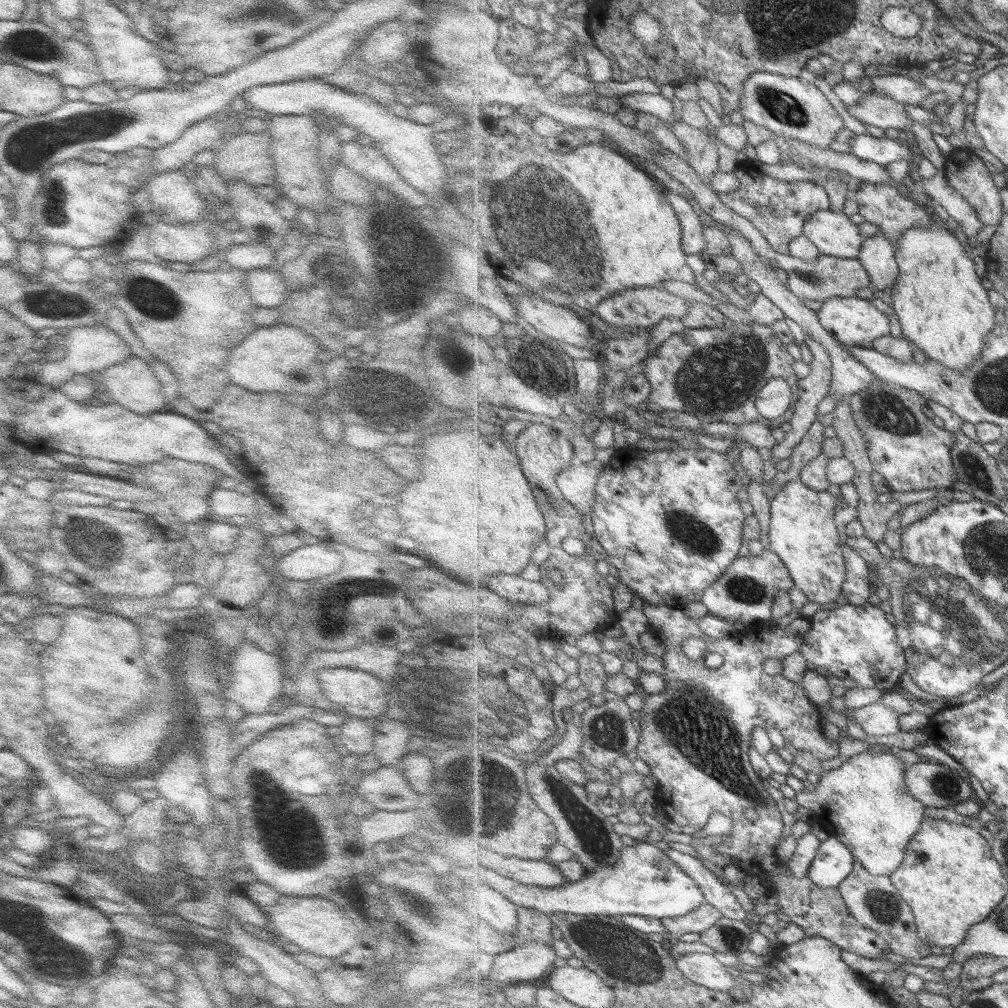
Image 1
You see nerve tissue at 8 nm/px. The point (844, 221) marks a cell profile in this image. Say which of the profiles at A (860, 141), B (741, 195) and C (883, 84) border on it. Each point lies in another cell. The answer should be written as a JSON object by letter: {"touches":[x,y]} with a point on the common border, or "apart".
{"A":"apart","B":{"touches":[810,215]},"C":"apart"}

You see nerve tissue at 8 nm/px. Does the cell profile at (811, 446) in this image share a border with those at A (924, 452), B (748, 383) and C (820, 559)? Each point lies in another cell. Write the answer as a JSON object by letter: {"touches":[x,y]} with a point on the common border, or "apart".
{"A":"apart","B":"apart","C":{"touches":[783,487]}}

